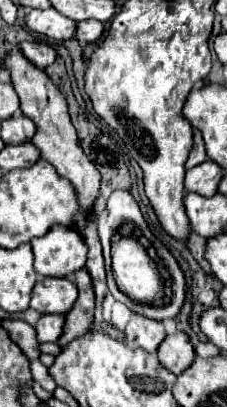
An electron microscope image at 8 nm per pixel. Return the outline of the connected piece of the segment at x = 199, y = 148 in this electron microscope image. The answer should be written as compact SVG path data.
M194 129L194 145L192 145L192 151L188 155L188 161L186 161L186 169L192 169L196 167L198 163L206 161L206 151L204 151L204 143L202 143L202 135Z

